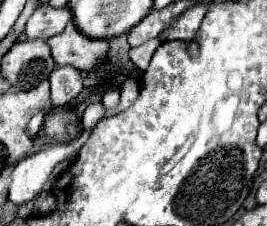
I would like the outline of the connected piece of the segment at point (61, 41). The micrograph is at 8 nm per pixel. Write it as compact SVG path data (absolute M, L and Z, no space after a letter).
M70 21L60 35L54 35L46 41L52 49L52 57L58 65L72 65L80 71L90 71L96 61L102 61L108 55L108 41L90 39L82 35L76 25Z

